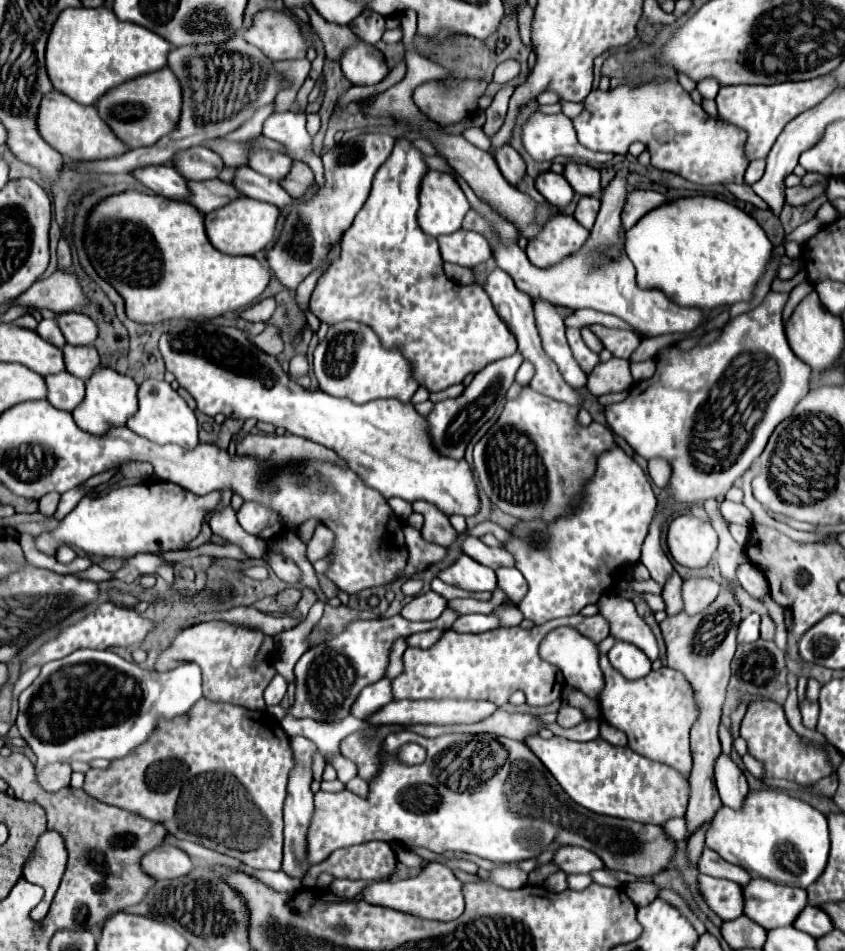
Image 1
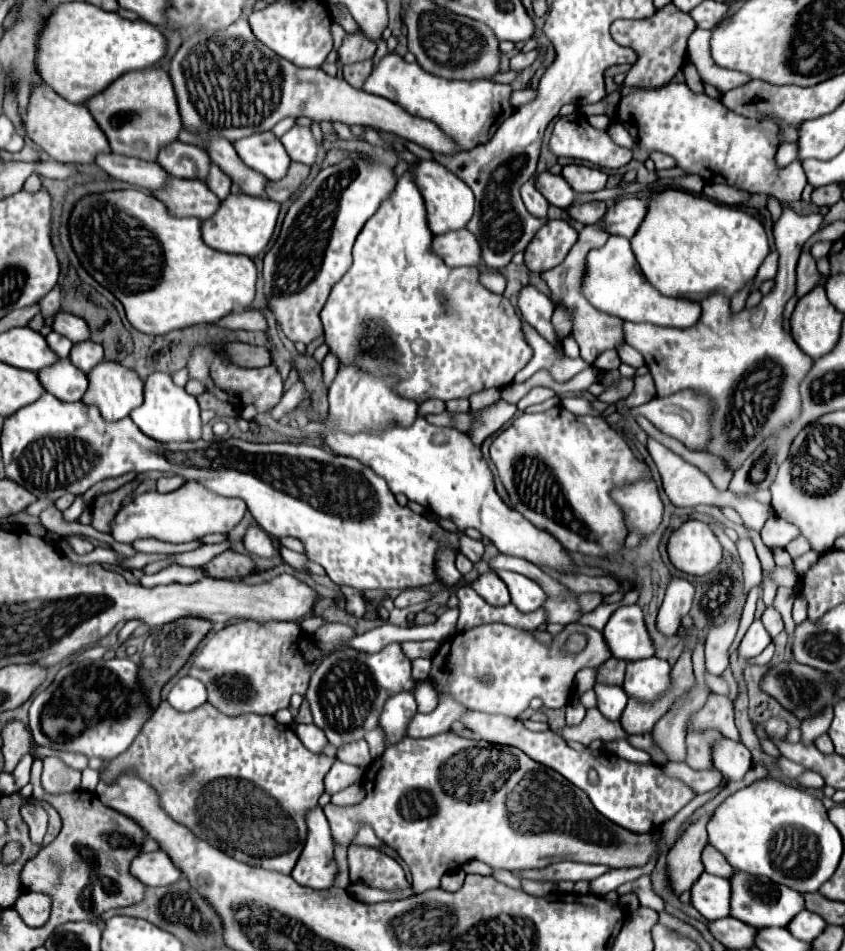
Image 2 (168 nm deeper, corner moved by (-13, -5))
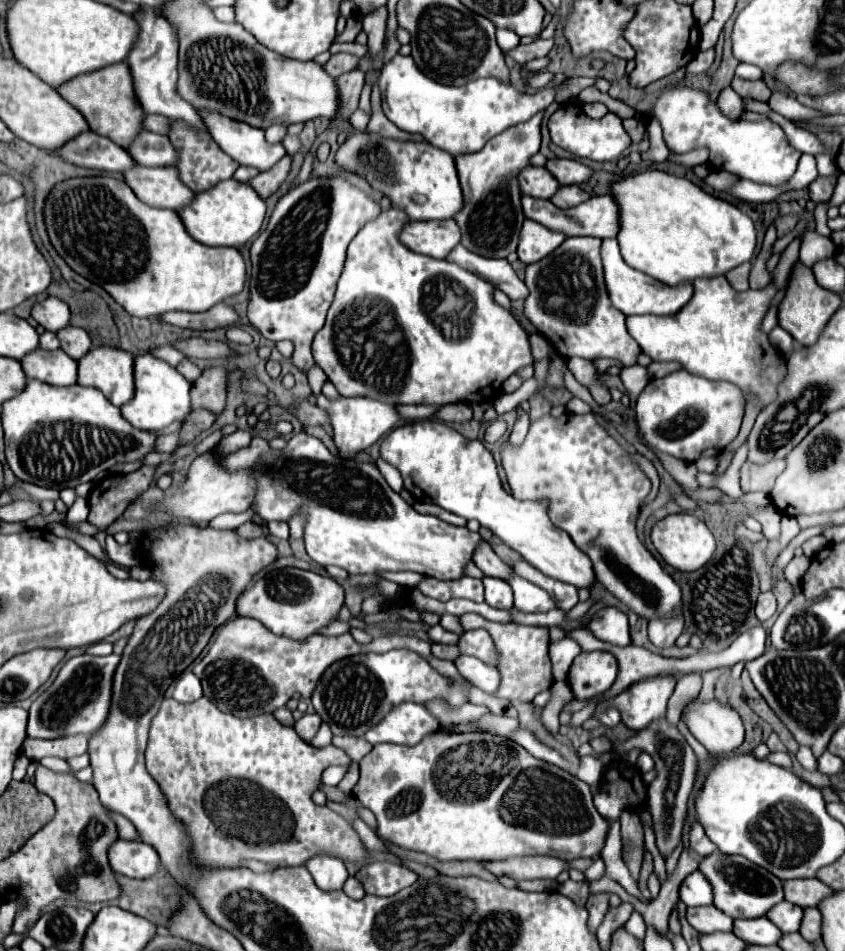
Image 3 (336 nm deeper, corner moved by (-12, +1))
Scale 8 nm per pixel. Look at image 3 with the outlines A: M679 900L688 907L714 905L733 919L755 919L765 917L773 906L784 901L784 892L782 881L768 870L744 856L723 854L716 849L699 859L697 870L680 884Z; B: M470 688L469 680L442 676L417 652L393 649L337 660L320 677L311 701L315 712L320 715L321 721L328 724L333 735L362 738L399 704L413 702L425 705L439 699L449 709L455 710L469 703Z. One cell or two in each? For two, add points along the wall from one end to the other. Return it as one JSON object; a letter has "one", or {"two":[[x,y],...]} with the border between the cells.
{"A":{"two":[[697,868],[711,887],[712,904]]},"B":"one"}

